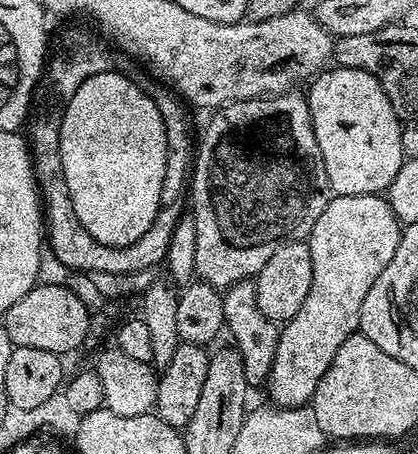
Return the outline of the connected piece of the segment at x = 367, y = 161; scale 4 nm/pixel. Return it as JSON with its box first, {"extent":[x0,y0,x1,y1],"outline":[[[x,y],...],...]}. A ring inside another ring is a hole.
{"extent":[308,66,402,195],"outline":[[[335,66],[334,71],[323,70],[309,84],[308,102],[310,120],[320,145],[324,169],[328,173],[330,189],[334,195],[376,195],[392,185],[396,173],[402,168],[402,129],[398,114],[392,109],[380,81],[372,73],[360,69]]]}

